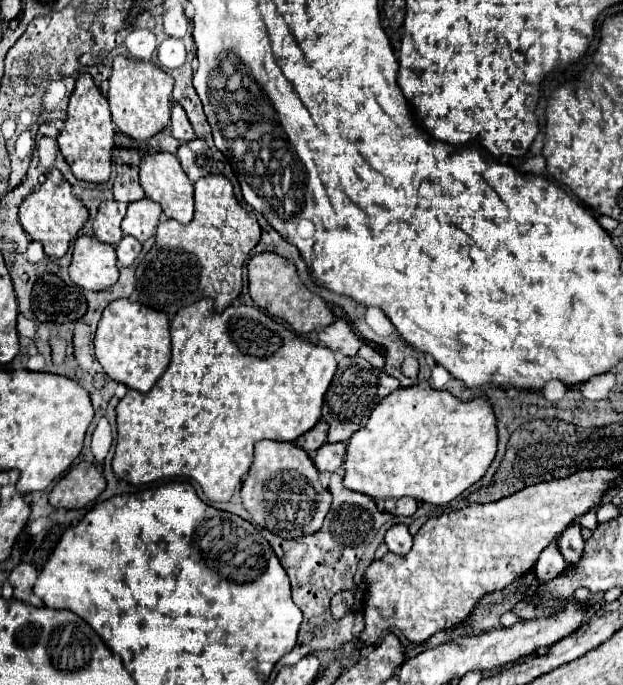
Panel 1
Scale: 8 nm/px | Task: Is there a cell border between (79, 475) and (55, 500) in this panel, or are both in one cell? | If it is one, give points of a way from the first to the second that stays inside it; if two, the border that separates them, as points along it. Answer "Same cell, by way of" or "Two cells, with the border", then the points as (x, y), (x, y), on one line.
Same cell, by way of (62, 485)

